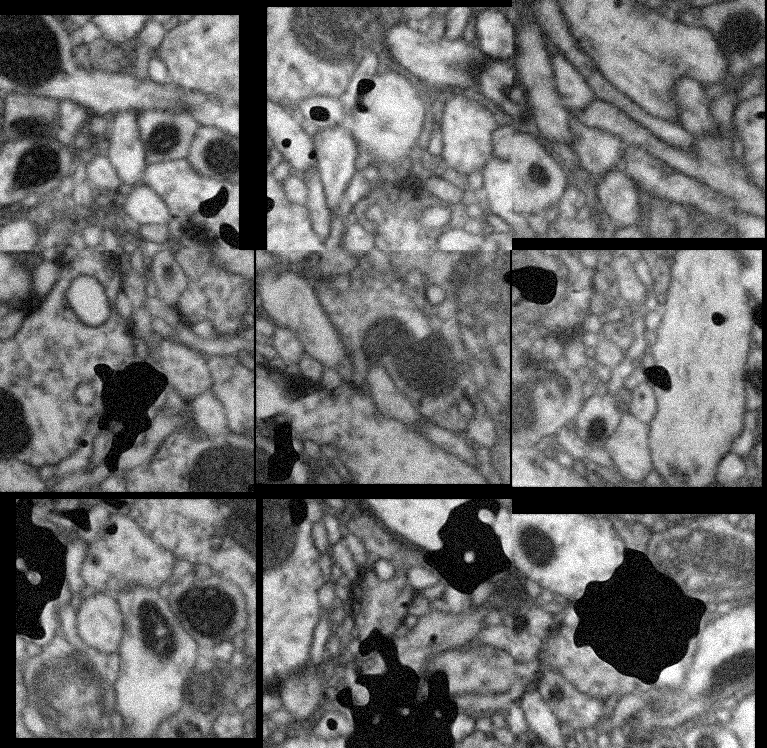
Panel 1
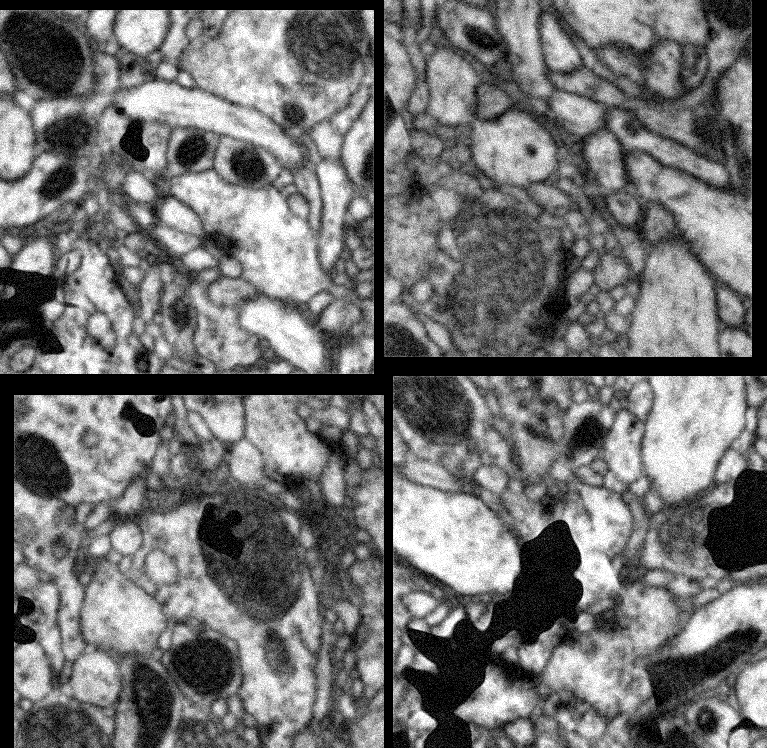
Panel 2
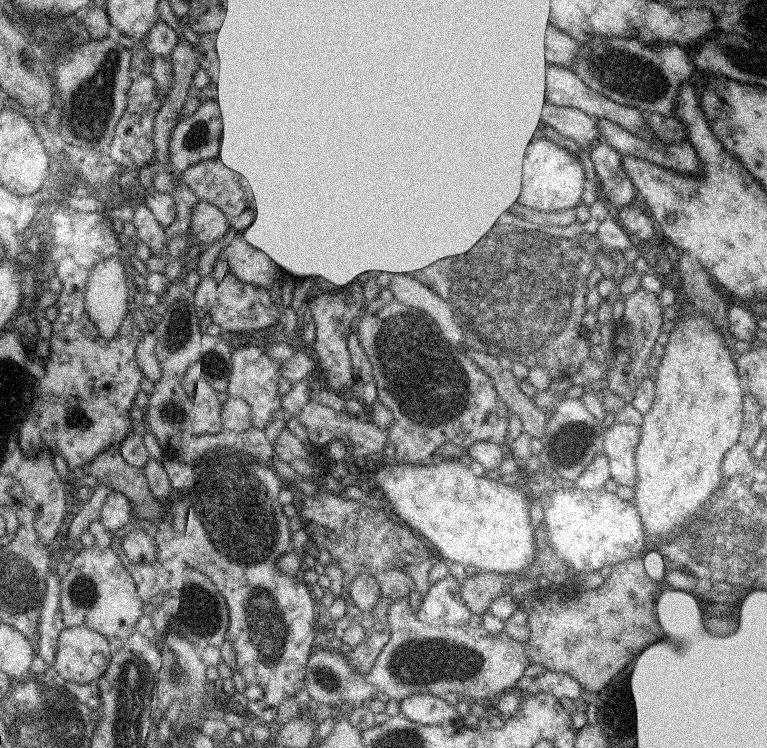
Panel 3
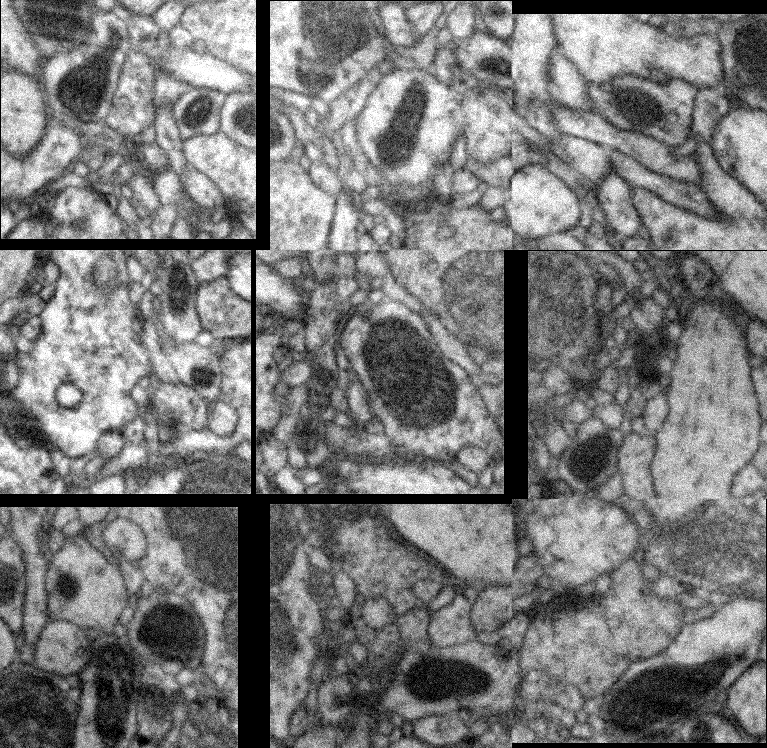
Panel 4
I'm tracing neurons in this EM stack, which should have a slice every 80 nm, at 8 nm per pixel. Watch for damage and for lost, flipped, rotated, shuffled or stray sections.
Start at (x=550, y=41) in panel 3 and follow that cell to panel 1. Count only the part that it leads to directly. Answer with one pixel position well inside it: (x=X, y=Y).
(x=575, y=92)

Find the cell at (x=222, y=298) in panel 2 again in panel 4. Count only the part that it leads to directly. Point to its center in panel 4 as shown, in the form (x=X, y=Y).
(x=212, y=266)

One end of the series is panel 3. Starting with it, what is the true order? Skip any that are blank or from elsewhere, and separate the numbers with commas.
3, 4, 2, 1

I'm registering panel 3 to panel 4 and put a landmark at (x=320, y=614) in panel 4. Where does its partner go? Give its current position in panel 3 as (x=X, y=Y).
(x=309, y=595)

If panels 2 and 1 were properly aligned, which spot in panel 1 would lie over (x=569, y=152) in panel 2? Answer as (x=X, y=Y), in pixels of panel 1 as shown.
(x=575, y=181)

